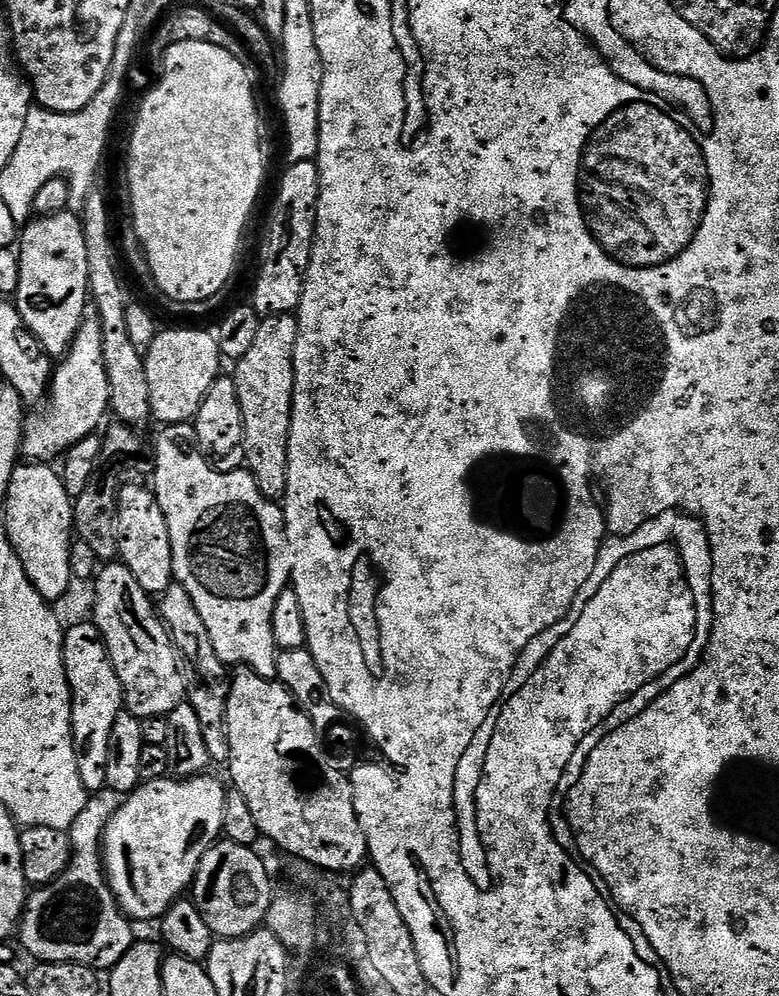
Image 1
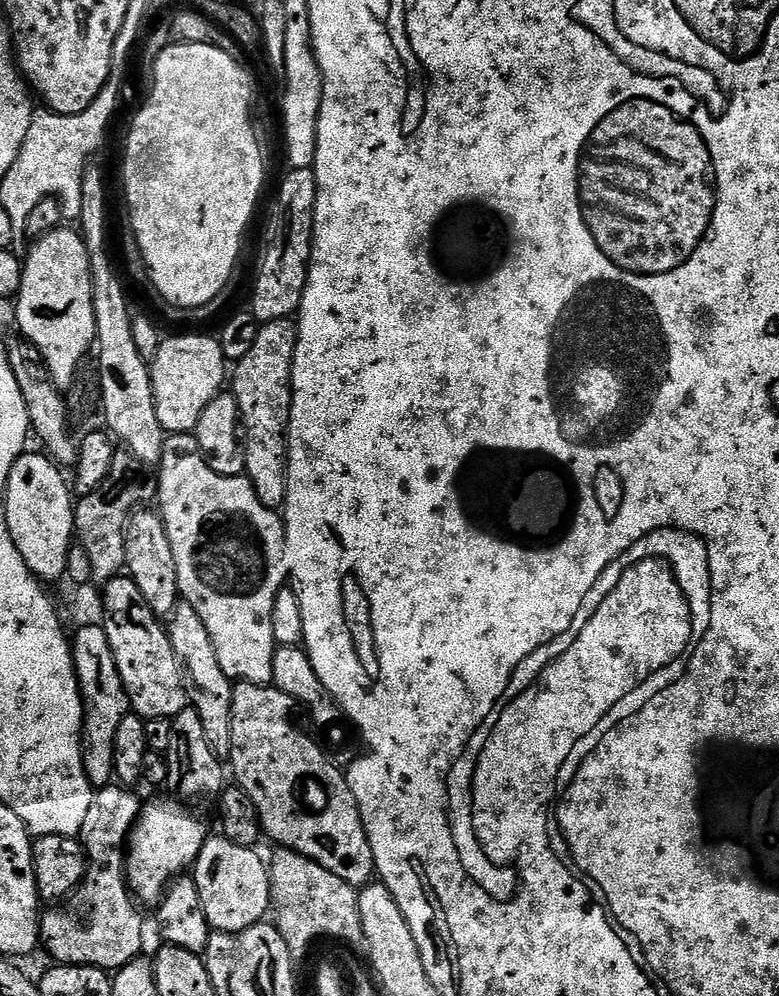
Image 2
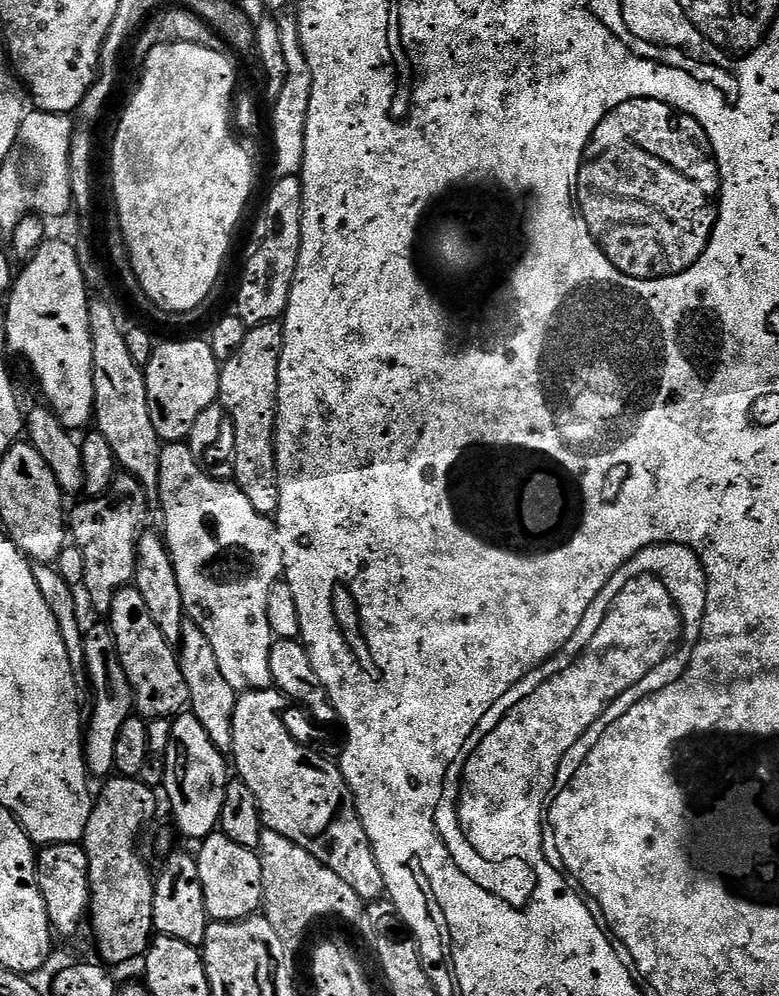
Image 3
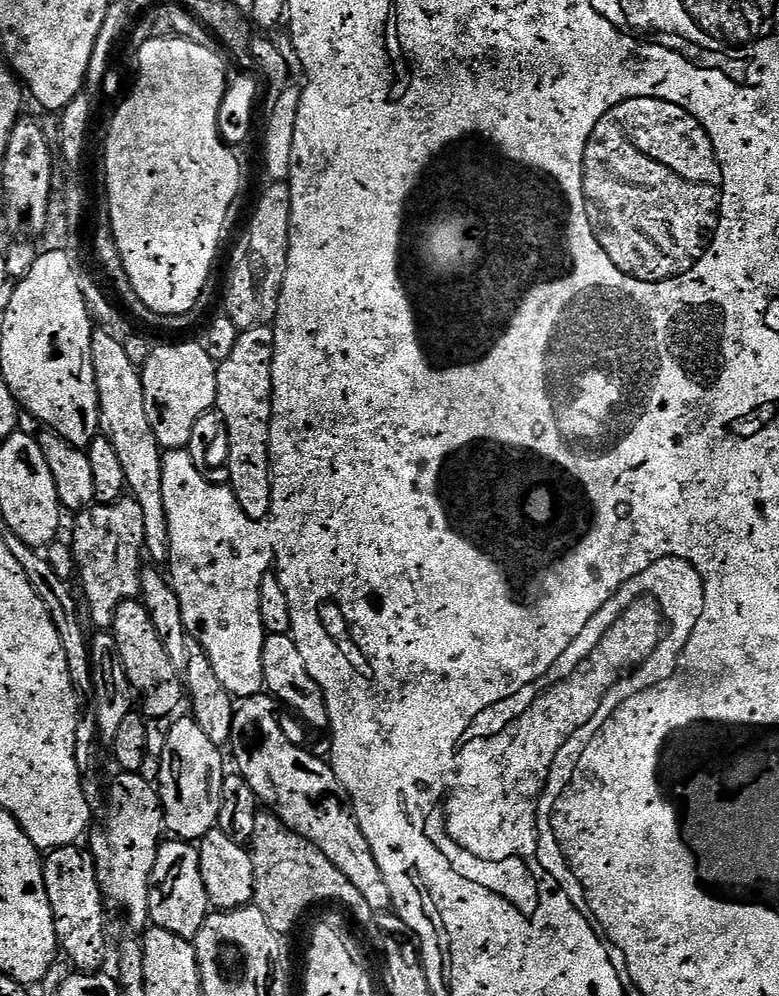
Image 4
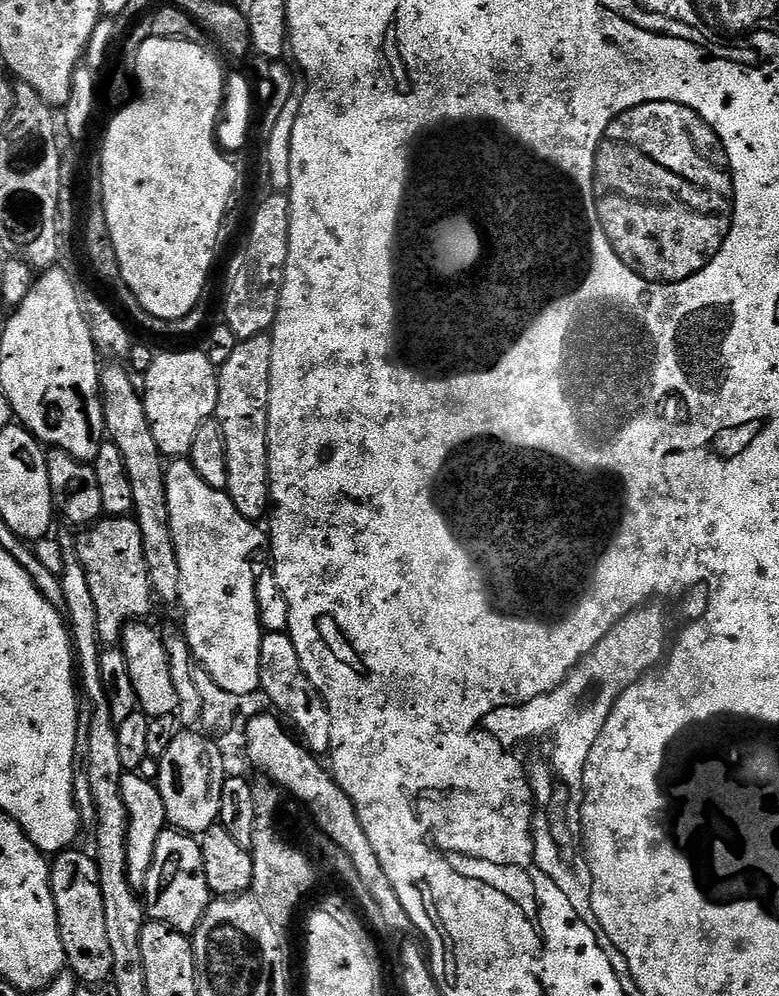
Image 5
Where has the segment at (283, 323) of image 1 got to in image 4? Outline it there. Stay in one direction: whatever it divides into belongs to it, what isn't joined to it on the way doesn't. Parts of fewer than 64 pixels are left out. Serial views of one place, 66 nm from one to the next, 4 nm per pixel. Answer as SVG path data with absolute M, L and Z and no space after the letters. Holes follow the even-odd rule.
M271 327L246 328L241 331L234 350L216 369L215 407L228 427L228 480L242 510L252 520L267 521L272 515L272 456L268 453L268 435L272 425L272 360L275 358L276 334Z

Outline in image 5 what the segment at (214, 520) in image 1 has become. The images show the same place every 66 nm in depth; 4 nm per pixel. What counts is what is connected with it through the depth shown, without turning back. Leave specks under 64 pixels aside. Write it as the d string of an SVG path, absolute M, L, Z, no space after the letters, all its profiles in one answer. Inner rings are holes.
M176 458L165 467L166 502L174 550L178 554L178 608L184 611L182 631L188 639L195 663L208 672L210 678L235 698L252 696L261 691L260 659L262 638L266 635L260 625L256 578L256 559L266 552L266 532L254 520L242 518L238 506L223 487L207 484L194 470L191 459Z

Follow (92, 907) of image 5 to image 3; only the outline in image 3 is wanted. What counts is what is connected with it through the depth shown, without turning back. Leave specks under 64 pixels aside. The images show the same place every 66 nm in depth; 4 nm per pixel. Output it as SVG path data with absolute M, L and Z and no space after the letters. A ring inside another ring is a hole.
M83 843L45 844L36 858L36 877L42 890L42 898L48 907L48 920L55 935L76 936L80 927L85 927L90 916L90 862Z

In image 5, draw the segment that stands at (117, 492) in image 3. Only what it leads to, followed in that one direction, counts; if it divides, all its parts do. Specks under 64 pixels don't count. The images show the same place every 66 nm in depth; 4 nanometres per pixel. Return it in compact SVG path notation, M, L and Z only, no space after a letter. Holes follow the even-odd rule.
M131 515L109 516L97 520L79 535L80 537L75 537L74 543L78 558L82 562L82 570L86 570L86 578L90 581L90 595L94 598L94 607L98 609L98 638L101 645L119 645L124 635L124 627L143 621L147 617L144 615L152 608L152 600L154 601L150 574L142 550L142 530Z

